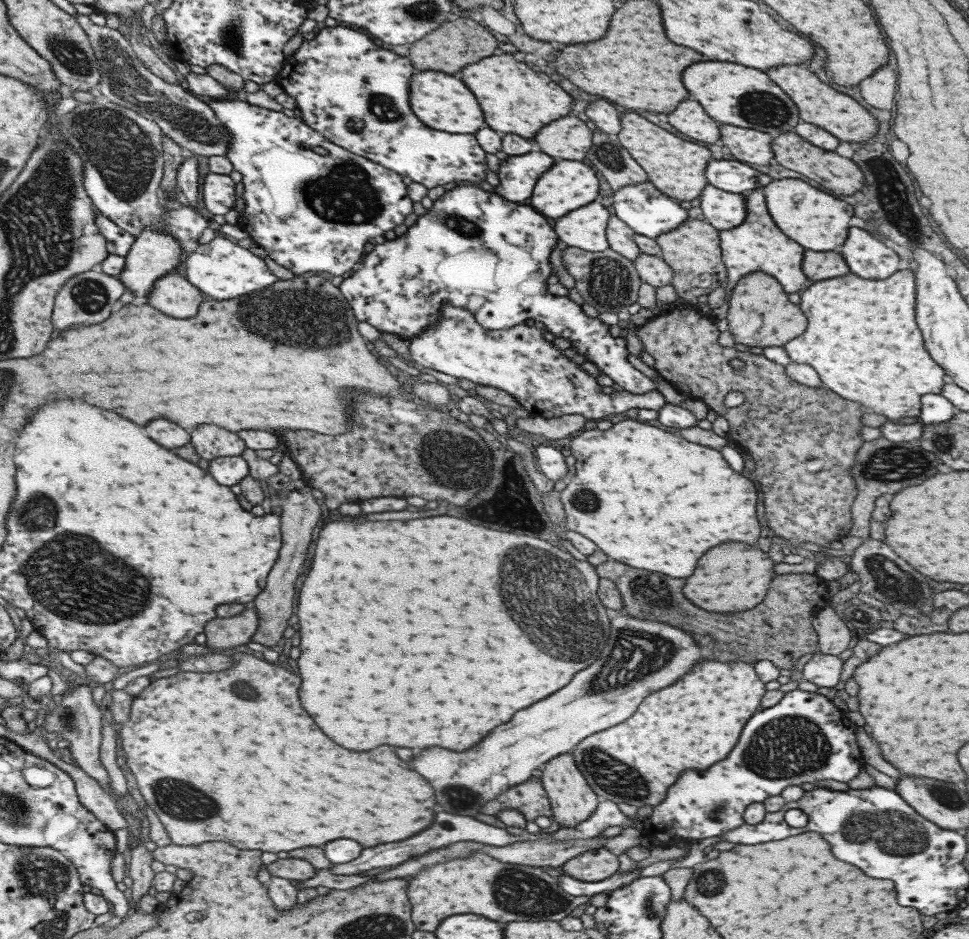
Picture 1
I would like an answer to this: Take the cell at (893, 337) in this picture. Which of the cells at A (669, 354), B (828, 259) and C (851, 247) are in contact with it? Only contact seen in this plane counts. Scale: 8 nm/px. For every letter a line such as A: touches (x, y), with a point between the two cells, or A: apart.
A: touches (843, 397)
B: touches (831, 277)
C: touches (872, 279)

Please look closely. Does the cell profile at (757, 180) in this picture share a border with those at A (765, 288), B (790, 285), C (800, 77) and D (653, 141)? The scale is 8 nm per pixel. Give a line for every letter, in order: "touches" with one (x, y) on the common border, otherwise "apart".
A: apart
B: touches (750, 189)
C: apart
D: touches (703, 172)

